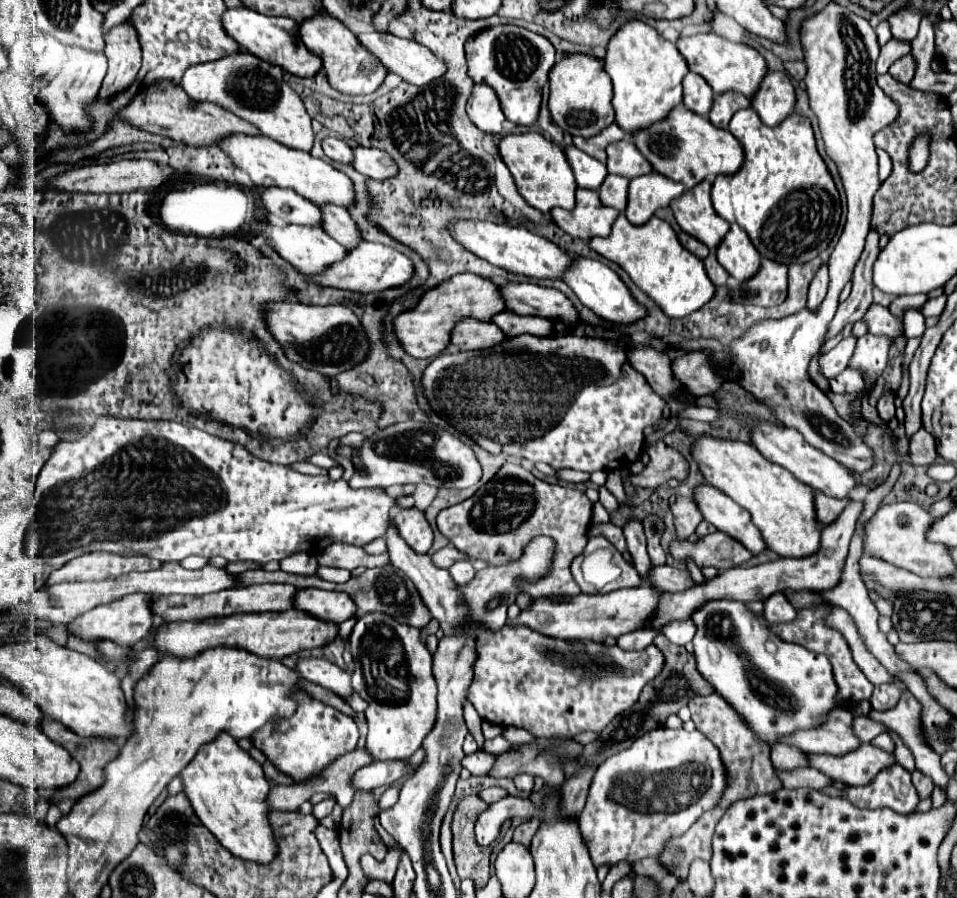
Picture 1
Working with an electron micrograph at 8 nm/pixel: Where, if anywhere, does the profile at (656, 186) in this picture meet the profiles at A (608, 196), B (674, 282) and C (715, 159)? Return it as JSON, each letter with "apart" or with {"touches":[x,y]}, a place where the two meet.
{"A":{"touches":[627,195]},"B":{"touches":[635,224]},"C":{"touches":[671,179]}}

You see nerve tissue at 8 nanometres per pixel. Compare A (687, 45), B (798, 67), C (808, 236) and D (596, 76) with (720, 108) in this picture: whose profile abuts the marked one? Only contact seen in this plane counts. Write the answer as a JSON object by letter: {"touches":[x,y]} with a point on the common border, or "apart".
{"A":{"touches":[736,92]},"B":"apart","C":{"touches":[734,114]},"D":"apart"}

